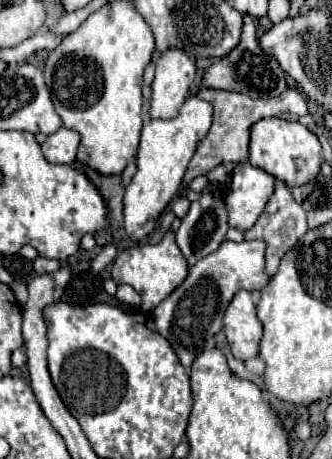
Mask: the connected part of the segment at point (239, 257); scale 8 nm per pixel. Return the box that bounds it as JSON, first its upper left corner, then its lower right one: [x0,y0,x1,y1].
[152,239,268,367]

